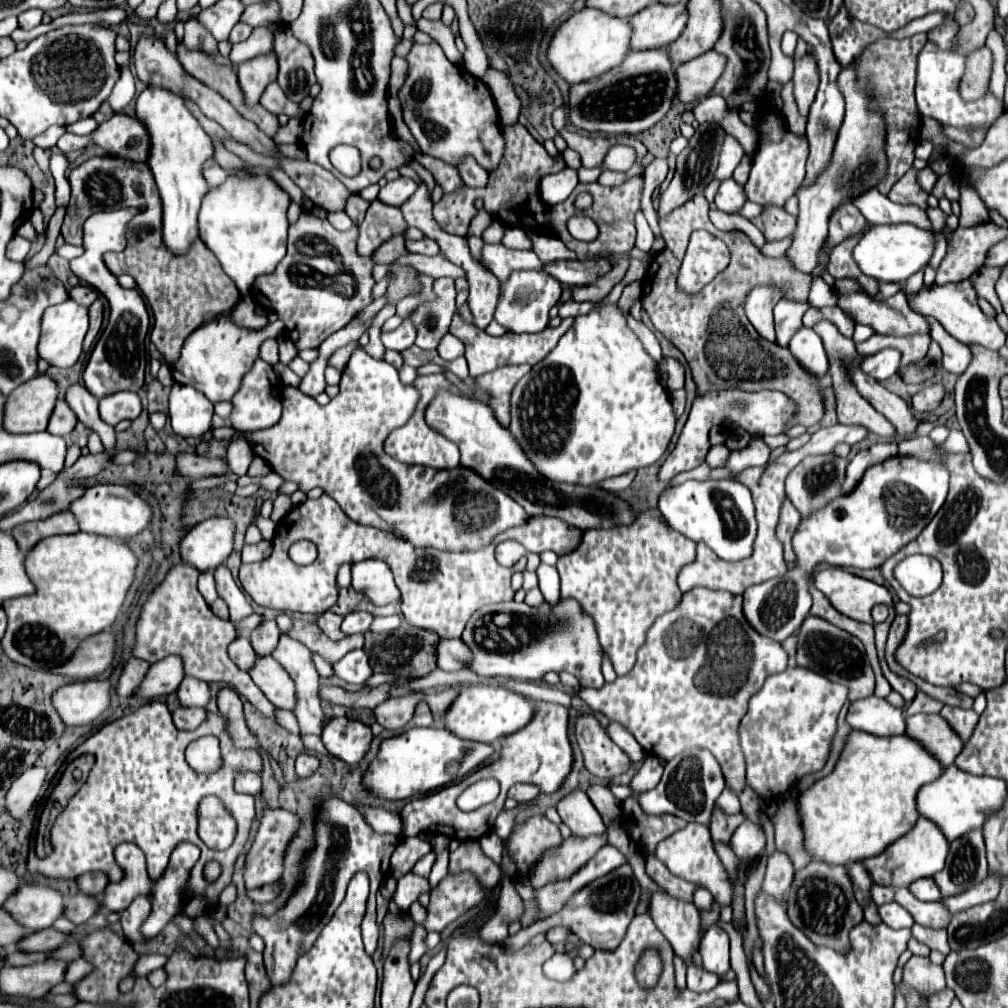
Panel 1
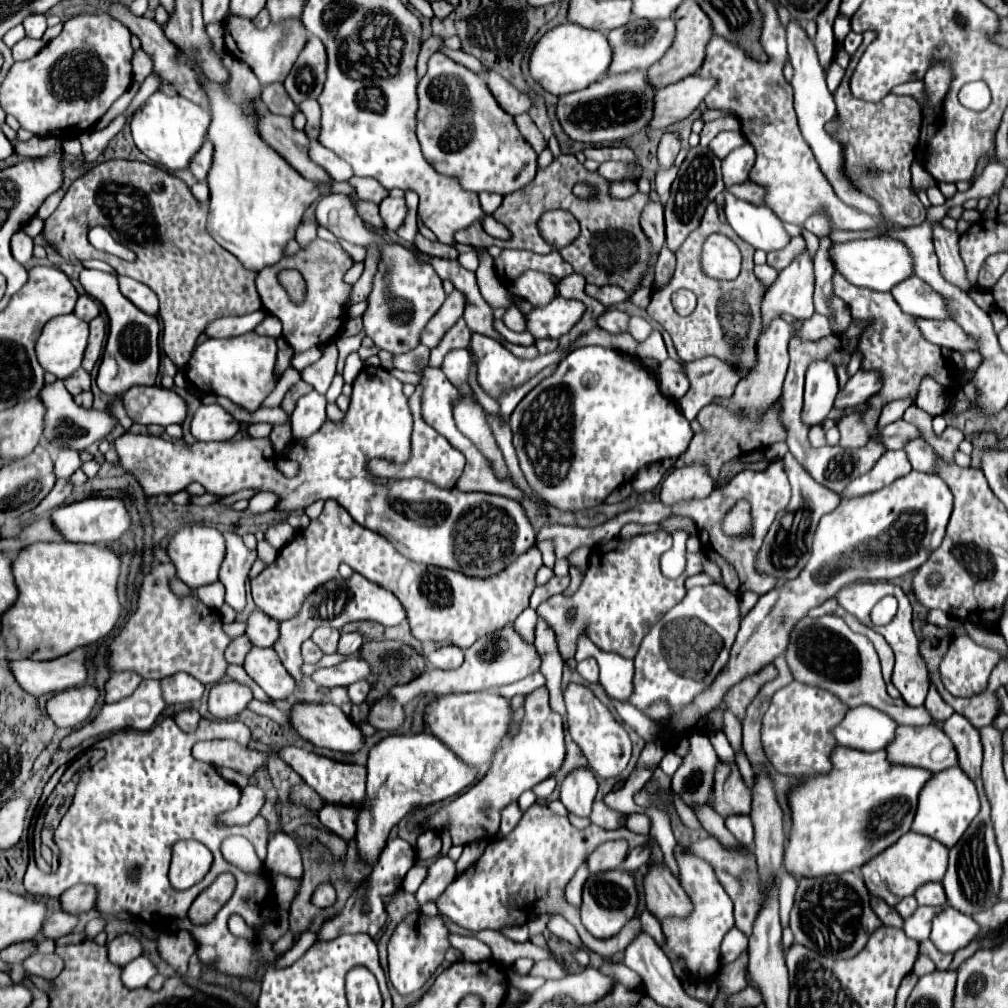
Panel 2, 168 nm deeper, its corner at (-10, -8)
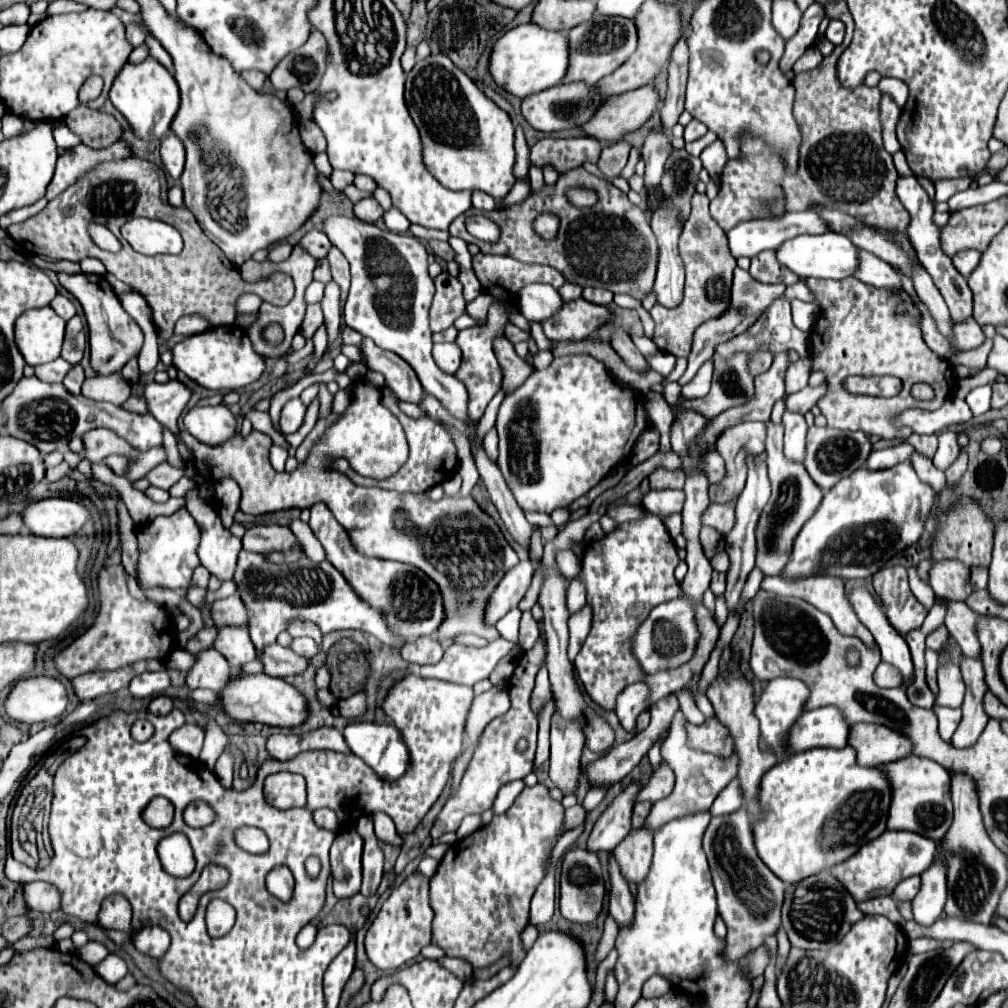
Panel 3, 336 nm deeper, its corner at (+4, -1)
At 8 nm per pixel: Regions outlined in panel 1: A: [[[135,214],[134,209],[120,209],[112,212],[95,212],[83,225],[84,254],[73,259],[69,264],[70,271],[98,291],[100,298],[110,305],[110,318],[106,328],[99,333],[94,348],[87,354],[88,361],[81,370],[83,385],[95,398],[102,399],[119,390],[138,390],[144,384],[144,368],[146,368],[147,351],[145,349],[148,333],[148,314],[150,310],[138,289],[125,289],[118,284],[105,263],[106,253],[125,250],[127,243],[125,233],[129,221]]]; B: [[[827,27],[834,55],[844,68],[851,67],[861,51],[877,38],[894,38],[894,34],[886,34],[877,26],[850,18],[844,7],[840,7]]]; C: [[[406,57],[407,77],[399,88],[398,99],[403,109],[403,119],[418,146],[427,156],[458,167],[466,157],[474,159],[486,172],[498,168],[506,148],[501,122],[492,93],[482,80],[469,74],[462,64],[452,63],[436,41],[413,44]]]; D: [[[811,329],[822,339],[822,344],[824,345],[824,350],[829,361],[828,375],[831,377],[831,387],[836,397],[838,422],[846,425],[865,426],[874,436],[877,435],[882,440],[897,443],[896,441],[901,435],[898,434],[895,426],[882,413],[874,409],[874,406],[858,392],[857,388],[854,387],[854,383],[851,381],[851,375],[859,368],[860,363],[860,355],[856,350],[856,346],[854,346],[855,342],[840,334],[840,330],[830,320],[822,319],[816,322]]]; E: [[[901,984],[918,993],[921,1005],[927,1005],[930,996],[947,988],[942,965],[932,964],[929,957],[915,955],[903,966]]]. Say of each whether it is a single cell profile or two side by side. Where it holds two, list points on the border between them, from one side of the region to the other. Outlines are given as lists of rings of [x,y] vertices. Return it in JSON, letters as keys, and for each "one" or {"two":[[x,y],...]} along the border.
{"A":"one","B":"one","C":"one","D":"one","E":"one"}

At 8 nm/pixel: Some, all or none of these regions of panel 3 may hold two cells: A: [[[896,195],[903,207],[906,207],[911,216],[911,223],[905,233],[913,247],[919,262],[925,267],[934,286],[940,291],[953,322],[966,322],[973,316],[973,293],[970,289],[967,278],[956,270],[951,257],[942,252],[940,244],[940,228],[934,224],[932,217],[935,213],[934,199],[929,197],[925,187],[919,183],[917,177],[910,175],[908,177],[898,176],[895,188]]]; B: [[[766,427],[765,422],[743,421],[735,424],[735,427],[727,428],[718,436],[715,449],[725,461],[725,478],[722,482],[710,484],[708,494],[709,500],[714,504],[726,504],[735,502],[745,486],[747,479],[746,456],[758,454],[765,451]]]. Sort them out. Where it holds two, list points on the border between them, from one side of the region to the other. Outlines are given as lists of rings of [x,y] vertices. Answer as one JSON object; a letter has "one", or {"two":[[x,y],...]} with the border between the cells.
{"A":"one","B":"one"}

